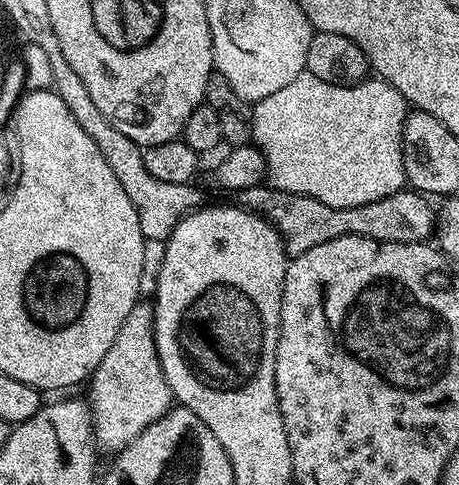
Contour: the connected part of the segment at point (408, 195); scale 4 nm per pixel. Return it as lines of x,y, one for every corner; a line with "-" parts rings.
262,183
250,189
240,190
235,197
236,204
252,213
260,213
263,220
271,223
281,236
285,245
286,258
292,259
319,247
319,243
331,243
331,239
340,237
366,237
376,241
391,243
428,242
435,233
435,205
426,194
406,187
375,203
363,203
363,207
327,207
311,195
299,195
274,189
268,183

